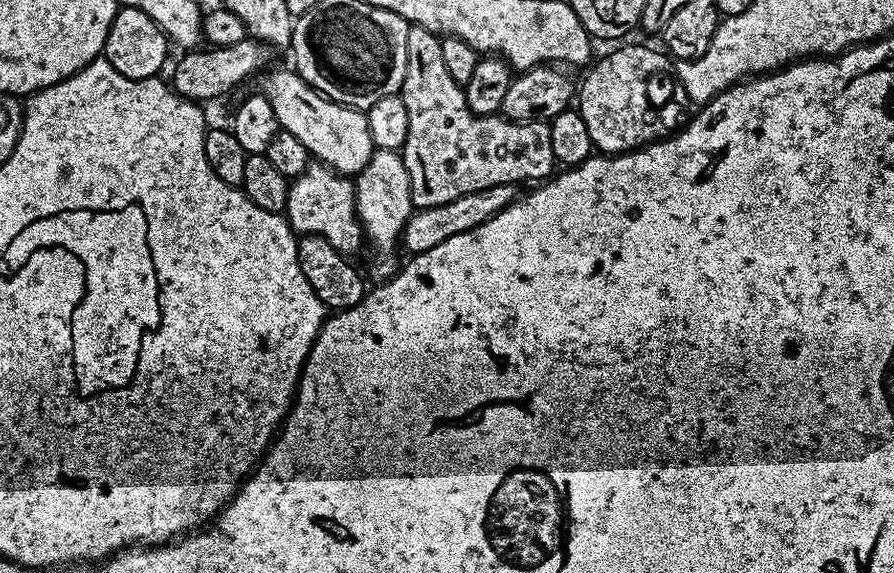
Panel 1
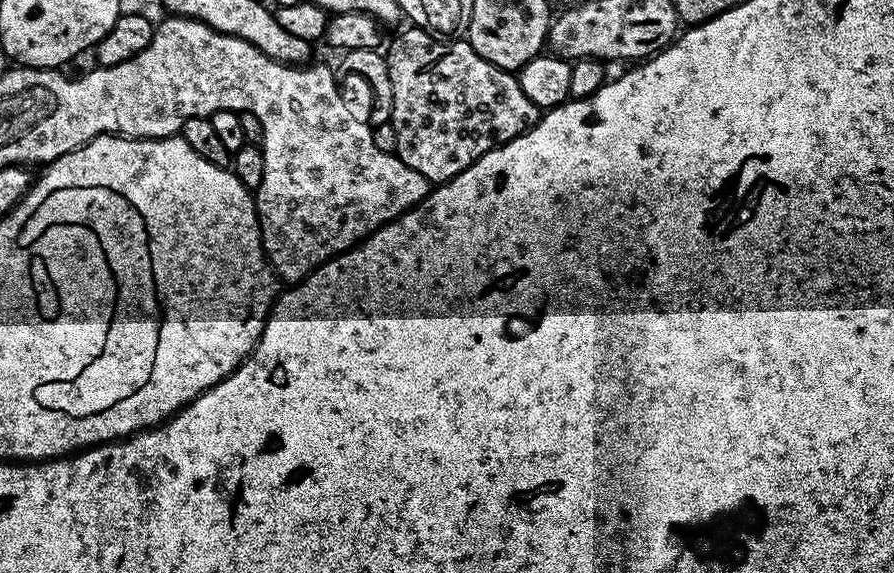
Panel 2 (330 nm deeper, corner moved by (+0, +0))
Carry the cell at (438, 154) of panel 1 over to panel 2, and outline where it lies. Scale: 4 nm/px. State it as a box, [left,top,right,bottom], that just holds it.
[386,26,542,185]

